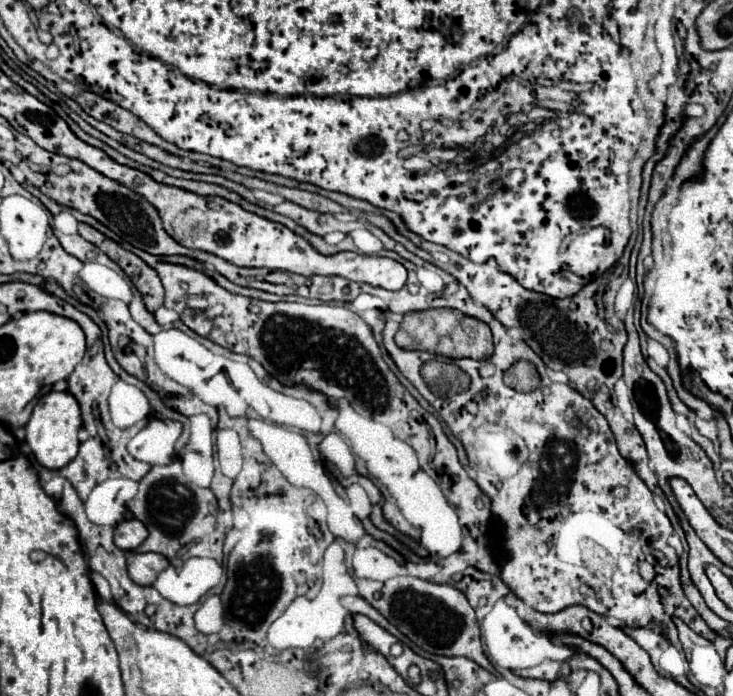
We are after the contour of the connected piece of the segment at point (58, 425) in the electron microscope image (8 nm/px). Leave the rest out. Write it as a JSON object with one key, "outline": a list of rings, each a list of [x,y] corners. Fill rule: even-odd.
{"outline":[[[50,390],[34,406],[32,416],[26,424],[26,438],[24,440],[42,466],[46,466],[50,470],[58,470],[58,468],[66,466],[78,454],[80,426],[82,426],[82,416],[80,416],[80,404],[76,402],[76,398],[68,390],[64,390],[64,392]]]}

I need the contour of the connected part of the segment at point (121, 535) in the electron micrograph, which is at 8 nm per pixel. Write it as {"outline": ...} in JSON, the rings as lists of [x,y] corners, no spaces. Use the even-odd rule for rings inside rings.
{"outline":[[[132,518],[132,520],[124,520],[116,526],[114,530],[114,544],[120,548],[120,550],[134,550],[136,546],[140,546],[144,540],[148,538],[148,530],[146,526]]]}

